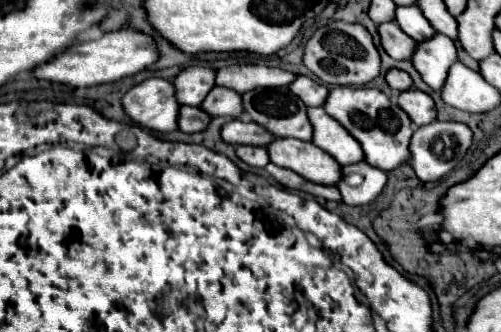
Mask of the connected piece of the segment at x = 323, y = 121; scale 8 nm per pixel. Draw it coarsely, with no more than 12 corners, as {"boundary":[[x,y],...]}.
{"boundary":[[309,108],[315,146],[343,166],[365,162],[361,144],[323,108]]}

